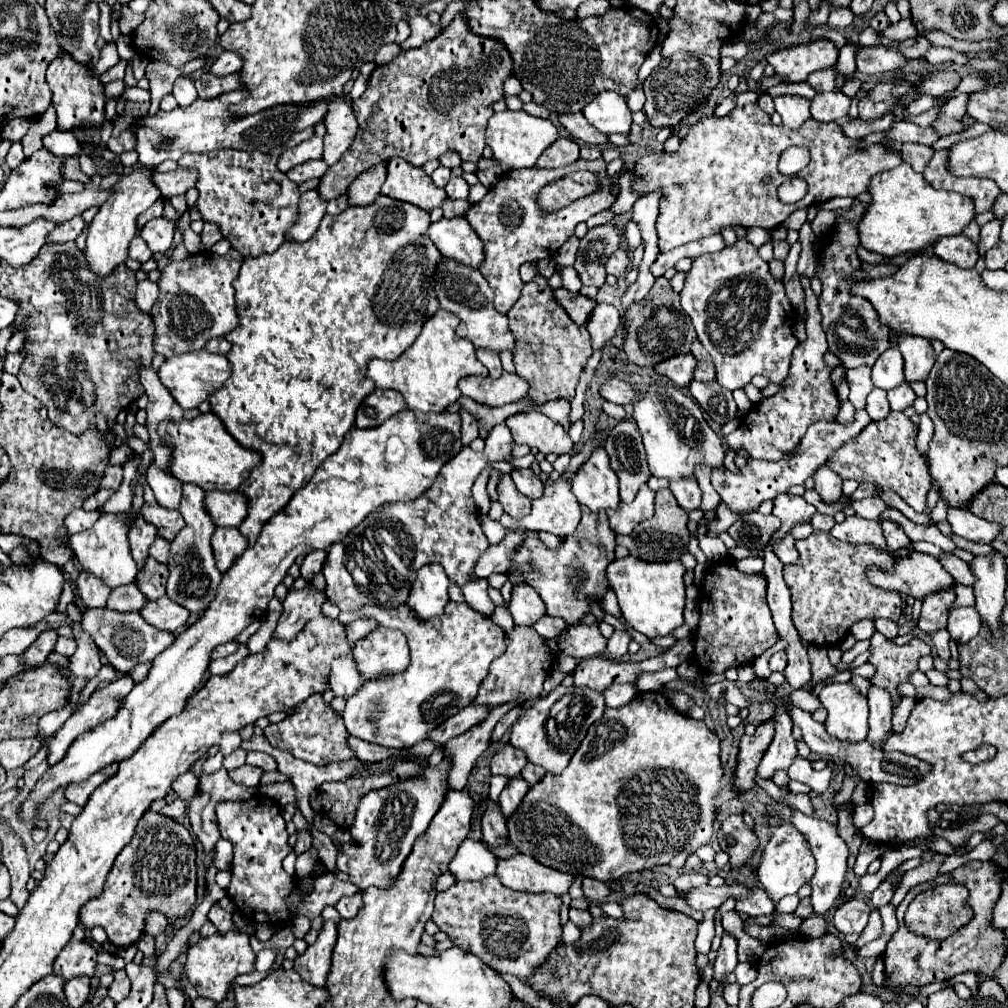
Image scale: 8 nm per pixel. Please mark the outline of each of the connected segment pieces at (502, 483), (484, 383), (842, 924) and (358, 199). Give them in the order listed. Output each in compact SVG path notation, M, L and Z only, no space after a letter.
M502 473L502 475L500 475L496 489L498 489L498 501L502 503L504 511L506 511L510 517L520 519L520 517L524 517L524 515L530 513L532 501L516 489L516 485L512 483L512 479L510 479L508 473Z
M506 371L498 379L464 377L458 381L458 387L462 395L490 407L498 407L522 399L526 397L528 391L528 383L524 379L520 379L516 373L506 373Z
M852 897L846 903L842 903L836 913L834 913L834 927L838 929L838 933L848 935L848 933L862 933L862 929L868 923L868 915L870 915L872 907L860 899L860 897Z
M374 165L372 169L360 173L350 185L348 185L348 205L370 205L378 195L380 187L386 179L386 165Z

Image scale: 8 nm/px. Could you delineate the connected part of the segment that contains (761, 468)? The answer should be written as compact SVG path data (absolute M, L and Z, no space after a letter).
M862 409L862 411L856 411L854 419L848 423L848 425L842 425L836 420L832 421L816 421L814 425L810 425L810 429L806 431L806 437L802 437L802 441L798 443L798 449L794 449L792 453L788 453L786 457L782 457L780 461L758 461L758 459L748 459L746 467L740 469L738 473L732 473L728 471L726 467L722 469L714 469L712 471L712 487L716 489L716 493L720 495L722 503L738 513L738 515L744 515L744 513L750 513L750 511L756 511L760 507L762 501L766 499L774 499L778 493L784 493L788 487L792 485L802 485L808 477L814 475L814 471L818 467L822 467L826 463L826 459L836 451L840 449L848 439L856 437L868 423L870 423L870 415Z

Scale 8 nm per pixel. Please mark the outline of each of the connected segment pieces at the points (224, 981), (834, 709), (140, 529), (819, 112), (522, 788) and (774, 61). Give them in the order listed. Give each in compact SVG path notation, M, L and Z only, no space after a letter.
M230 931L224 935L214 933L210 937L202 937L196 945L188 947L186 953L188 953L188 959L186 959L184 971L190 979L190 983L196 987L200 997L212 999L216 1003L224 1001L232 981L238 975L254 971L254 951L250 949L246 933L238 933L238 931Z
M850 683L826 685L818 695L822 707L828 711L826 731L836 739L864 741L868 733L866 697Z
M138 515L132 529L130 529L130 547L132 547L132 557L138 565L138 569L144 569L146 559L148 559L148 549L154 539L156 539L154 525L146 523L142 519L142 515Z
M830 91L830 93L816 93L816 97L810 103L810 115L816 121L842 121L848 115L850 97L846 97L842 91Z
M520 775L518 777L512 777L508 781L508 785L504 787L504 791L500 793L500 799L498 799L504 817L508 817L508 815L512 815L516 811L516 807L522 801L522 797L526 795L526 791L528 791L528 783Z
M828 39L792 45L766 55L766 61L776 69L776 75L784 77L790 83L806 81L810 73L834 67L836 59L838 49Z

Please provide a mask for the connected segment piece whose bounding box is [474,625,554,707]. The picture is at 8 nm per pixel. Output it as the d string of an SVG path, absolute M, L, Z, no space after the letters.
M518 627L506 635L506 653L492 661L490 673L486 681L482 681L478 689L478 697L474 697L476 705L502 705L508 701L532 701L542 693L542 683L550 673L554 663L554 653L544 645L544 637L540 637L532 627Z

